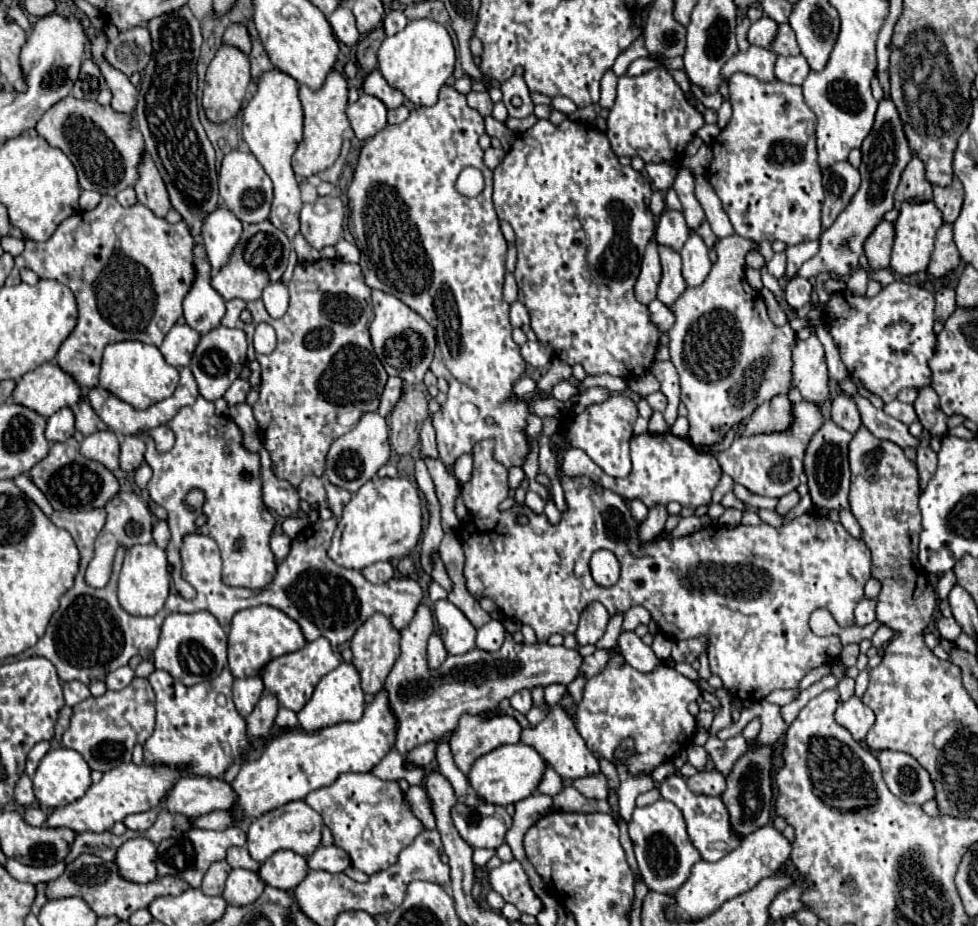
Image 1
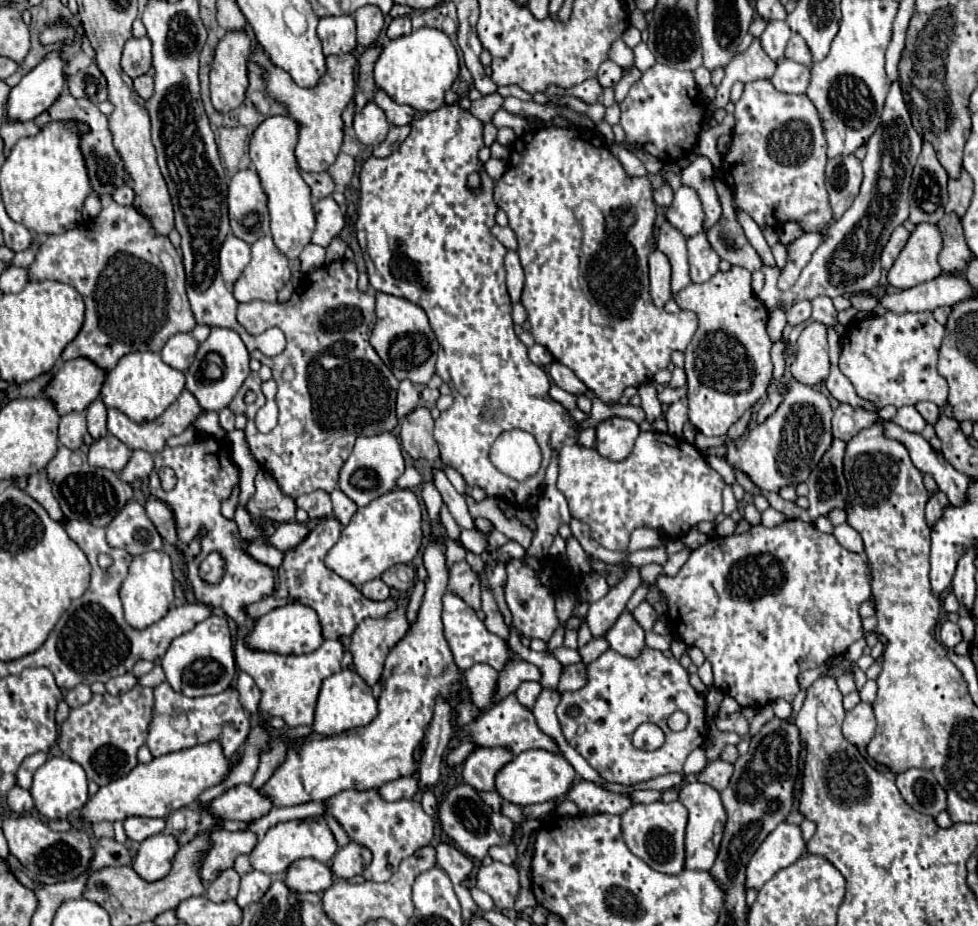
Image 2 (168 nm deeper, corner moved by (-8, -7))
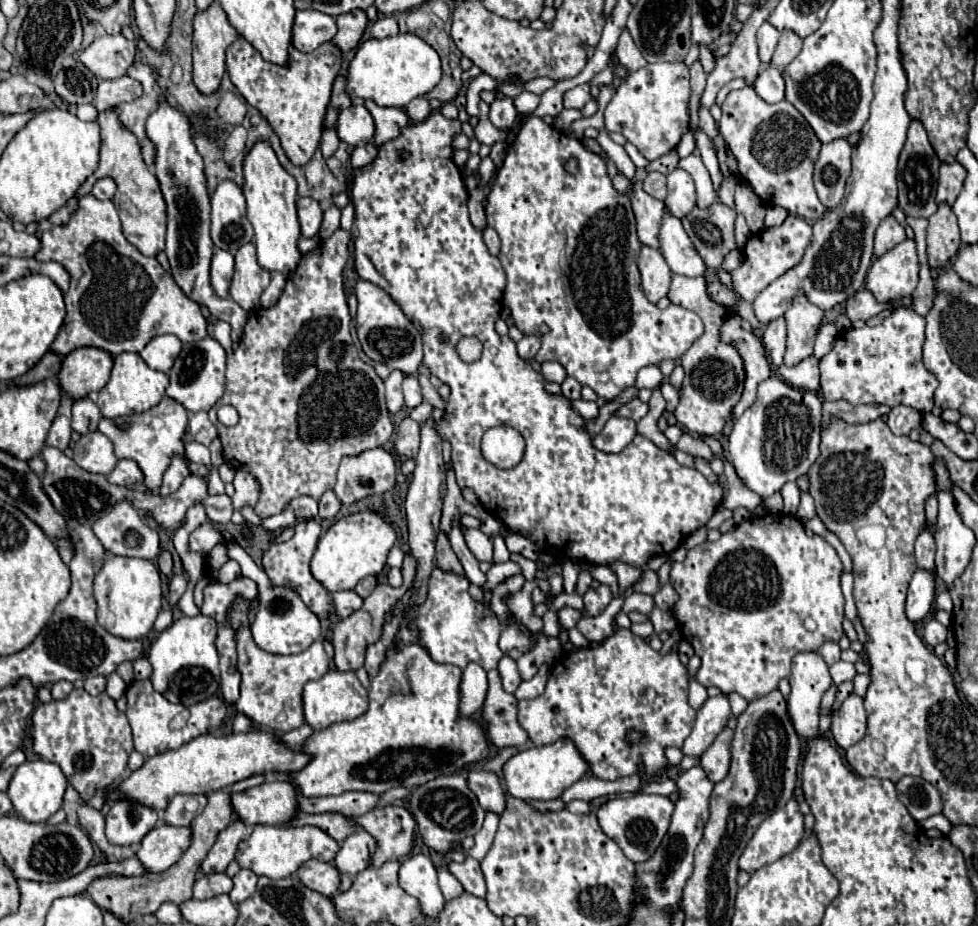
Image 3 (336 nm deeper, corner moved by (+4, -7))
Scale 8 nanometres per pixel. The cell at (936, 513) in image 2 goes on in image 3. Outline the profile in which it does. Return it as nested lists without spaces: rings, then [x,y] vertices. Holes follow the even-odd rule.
[[[929,523],[923,525],[917,541],[915,541],[915,557],[917,565],[923,569],[933,569],[935,565],[935,537]]]

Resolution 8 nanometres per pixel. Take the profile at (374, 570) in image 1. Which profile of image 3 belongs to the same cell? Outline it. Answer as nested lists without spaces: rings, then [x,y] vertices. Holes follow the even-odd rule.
[[[339,591],[339,593],[333,593],[333,605],[335,605],[335,613],[337,617],[349,617],[351,613],[355,613],[357,609],[361,609],[363,605],[363,599],[355,593],[355,591]]]

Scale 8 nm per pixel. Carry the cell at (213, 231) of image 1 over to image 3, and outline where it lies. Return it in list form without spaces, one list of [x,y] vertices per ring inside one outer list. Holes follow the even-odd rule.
[[[215,251],[213,259],[211,259],[211,285],[215,289],[215,293],[219,297],[227,297],[227,289],[229,289],[229,283],[231,283],[231,277],[233,277],[233,255],[229,251]]]

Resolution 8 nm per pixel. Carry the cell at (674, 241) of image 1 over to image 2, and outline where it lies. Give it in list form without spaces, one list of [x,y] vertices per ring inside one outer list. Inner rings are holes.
[[[681,185],[675,191],[673,203],[667,207],[667,219],[673,223],[685,237],[703,231],[703,205],[695,189]]]

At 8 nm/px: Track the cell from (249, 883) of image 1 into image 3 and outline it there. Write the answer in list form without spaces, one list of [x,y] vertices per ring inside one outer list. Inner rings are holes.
[[[241,869],[233,877],[233,889],[229,893],[231,901],[237,905],[237,903],[249,899],[255,893],[255,885],[257,885],[257,875],[251,869]]]

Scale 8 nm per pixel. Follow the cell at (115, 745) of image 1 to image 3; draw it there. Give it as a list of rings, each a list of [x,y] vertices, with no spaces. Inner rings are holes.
[[[73,689],[63,701],[51,701],[47,705],[37,703],[31,717],[31,737],[33,751],[39,757],[57,763],[83,801],[119,779],[127,769],[127,759],[133,751],[127,715],[115,707],[115,699],[107,693],[93,697],[85,689]]]

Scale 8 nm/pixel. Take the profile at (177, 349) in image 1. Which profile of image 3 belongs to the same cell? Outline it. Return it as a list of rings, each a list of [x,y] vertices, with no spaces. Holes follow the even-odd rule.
[[[159,335],[155,339],[151,339],[145,349],[139,353],[143,357],[143,361],[157,371],[169,373],[171,365],[175,363],[175,357],[181,351],[181,341],[175,335]]]

